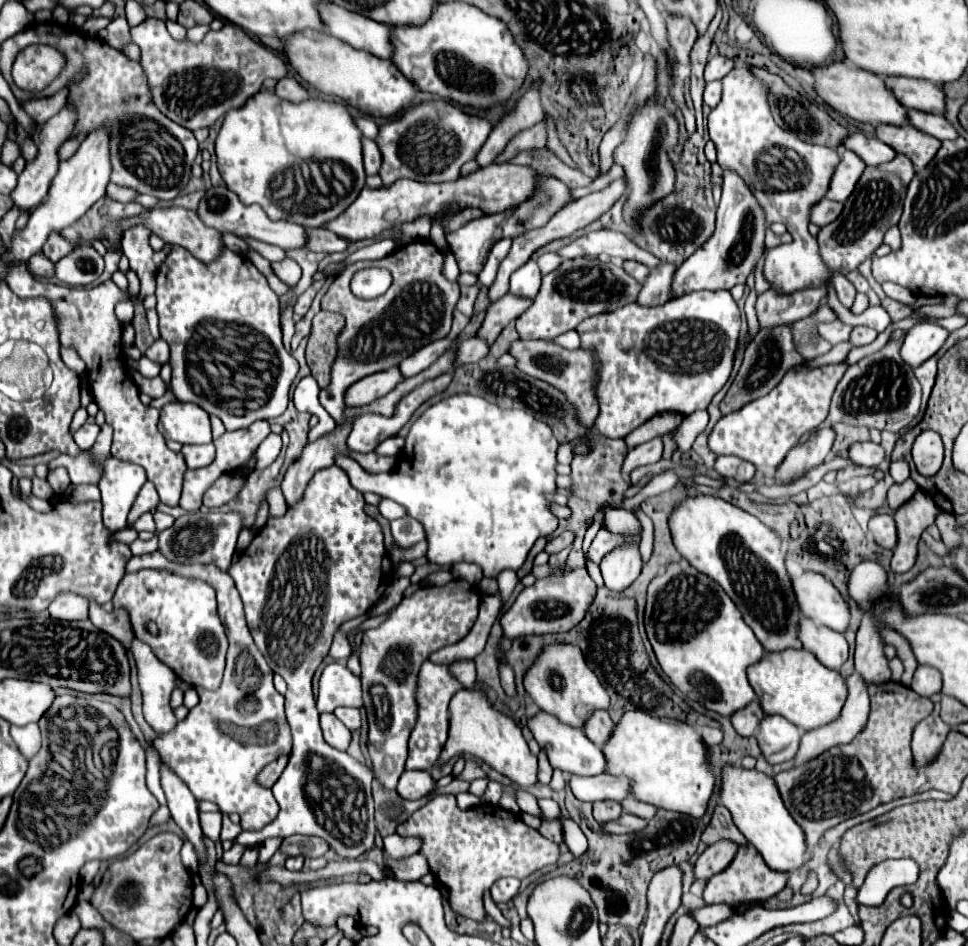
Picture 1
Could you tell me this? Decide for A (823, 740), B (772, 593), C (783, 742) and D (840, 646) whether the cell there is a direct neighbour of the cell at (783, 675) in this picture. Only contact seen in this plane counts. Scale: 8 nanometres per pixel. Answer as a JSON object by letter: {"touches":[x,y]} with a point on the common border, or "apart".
{"A":{"touches":[838,714]},"B":{"touches":[784,650]},"C":{"touches":[786,719]},"D":{"touches":[818,659]}}

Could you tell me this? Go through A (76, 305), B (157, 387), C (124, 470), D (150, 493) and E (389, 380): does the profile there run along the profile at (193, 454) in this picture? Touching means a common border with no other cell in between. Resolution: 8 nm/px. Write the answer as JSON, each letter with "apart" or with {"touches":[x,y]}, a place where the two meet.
{"A":{"touches":[184,460]},"B":"apart","C":"apart","D":"apart","E":"apart"}

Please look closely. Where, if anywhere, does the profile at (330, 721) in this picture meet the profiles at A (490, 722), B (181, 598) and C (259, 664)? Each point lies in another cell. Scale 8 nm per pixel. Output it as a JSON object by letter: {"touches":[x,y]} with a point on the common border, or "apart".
{"A":"apart","B":"apart","C":"apart"}

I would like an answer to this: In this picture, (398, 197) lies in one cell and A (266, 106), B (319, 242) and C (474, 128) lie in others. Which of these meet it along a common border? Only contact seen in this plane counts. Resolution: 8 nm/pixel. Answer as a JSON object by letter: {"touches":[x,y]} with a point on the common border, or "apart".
{"A":{"touches":[346,208]},"B":{"touches":[334,233]},"C":{"touches":[430,182]}}

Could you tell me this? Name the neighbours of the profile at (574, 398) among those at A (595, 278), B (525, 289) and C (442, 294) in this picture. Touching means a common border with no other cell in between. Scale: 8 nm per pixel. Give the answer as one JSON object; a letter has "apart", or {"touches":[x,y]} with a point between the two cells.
{"A":{"touches":[535,339]},"B":"apart","C":"apart"}

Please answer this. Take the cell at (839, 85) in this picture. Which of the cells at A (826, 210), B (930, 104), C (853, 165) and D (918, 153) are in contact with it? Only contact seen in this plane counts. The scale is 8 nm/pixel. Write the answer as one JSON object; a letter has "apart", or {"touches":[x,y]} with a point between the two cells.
{"A":"apart","B":{"touches":[892,93]},"C":"apart","D":{"touches":[890,123]}}

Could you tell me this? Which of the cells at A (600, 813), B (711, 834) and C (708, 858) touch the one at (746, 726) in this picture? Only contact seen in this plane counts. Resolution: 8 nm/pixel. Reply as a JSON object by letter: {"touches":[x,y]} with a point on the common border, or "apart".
{"A":"apart","B":"apart","C":"apart"}

